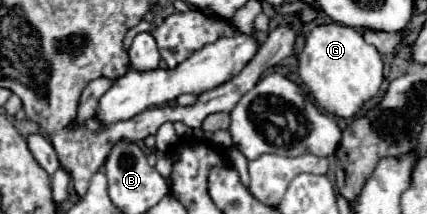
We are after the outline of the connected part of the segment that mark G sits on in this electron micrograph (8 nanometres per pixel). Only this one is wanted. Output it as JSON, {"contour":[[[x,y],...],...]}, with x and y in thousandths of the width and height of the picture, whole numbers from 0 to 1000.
{"contour":[[[747,112],[719,178],[700,252],[700,364],[733,467],[789,551],[831,551],[855,477],[878,458],[897,393],[897,290],[878,215],[859,206],[845,150],[799,112]]]}

